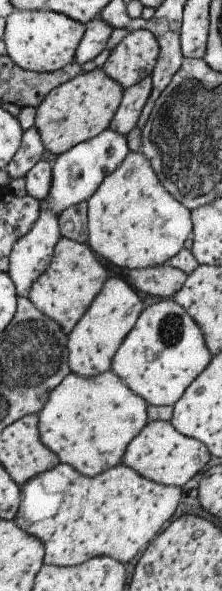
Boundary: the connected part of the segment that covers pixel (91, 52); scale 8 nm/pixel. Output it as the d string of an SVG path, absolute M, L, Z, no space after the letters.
M100 16L92 19L86 25L86 32L80 39L80 45L76 49L73 61L82 65L88 61L94 60L102 51L106 49L107 41L113 32L108 23L104 23Z

